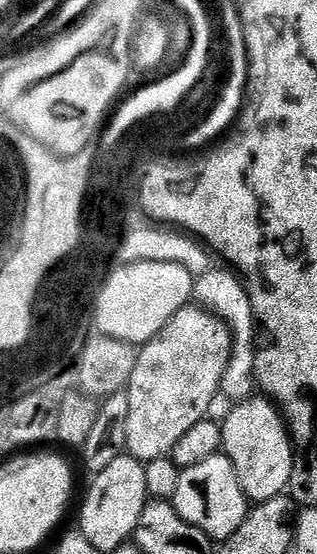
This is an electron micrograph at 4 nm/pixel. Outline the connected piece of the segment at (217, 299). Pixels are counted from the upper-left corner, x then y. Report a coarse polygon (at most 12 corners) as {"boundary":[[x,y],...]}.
{"boundary":[[232,270],[195,279],[195,299],[229,327],[233,352],[220,392],[233,404],[258,390],[257,315]]}

